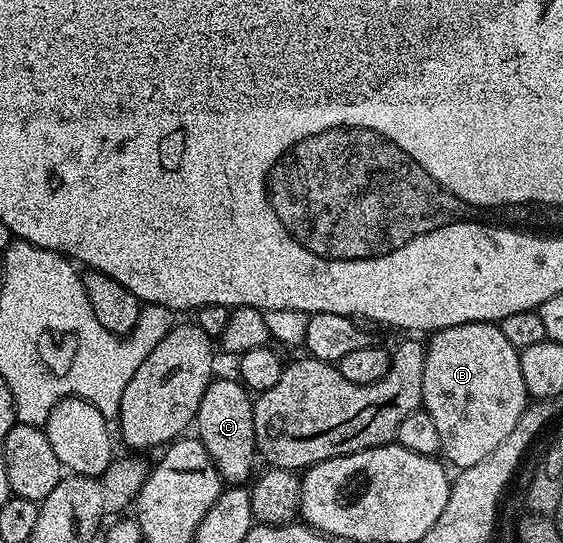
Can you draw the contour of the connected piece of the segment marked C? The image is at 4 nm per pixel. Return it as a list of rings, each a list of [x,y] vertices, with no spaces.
[[[215,378],[203,395],[194,422],[196,435],[210,454],[223,482],[238,487],[251,478],[254,459],[257,458],[253,423],[254,401],[239,380]]]

